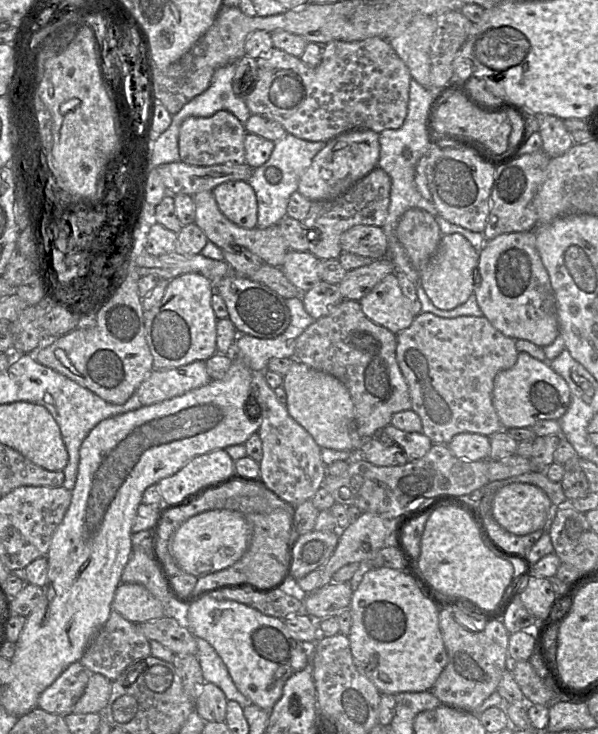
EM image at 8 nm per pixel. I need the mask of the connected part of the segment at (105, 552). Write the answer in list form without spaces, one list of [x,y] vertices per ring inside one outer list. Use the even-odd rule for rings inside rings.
[[[234,358],[229,371],[223,379],[211,380],[206,385],[190,390],[181,396],[149,406],[142,406],[137,410],[107,418],[98,423],[84,439],[79,450],[78,473],[75,487],[72,490],[71,503],[62,522],[53,534],[46,556],[48,559],[48,575],[47,581],[42,587],[43,595],[33,611],[26,617],[24,628],[16,642],[15,654],[11,659],[11,681],[2,687],[1,704],[8,714],[21,717],[37,708],[38,699],[41,693],[49,687],[70,664],[80,661],[90,642],[107,622],[112,612],[112,602],[116,589],[120,583],[122,583],[121,576],[123,570],[132,554],[132,525],[137,509],[141,504],[144,491],[149,486],[157,484],[161,479],[174,475],[193,458],[210,453],[214,450],[224,450],[228,446],[244,444],[252,434],[258,432],[262,423],[261,410],[257,418],[249,417],[252,403],[256,404],[255,399],[251,398],[251,381],[252,371],[240,359]]]

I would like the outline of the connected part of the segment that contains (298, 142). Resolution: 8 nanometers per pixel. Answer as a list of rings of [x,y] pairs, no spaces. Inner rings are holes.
[[[287,133],[275,142],[269,159],[253,170],[246,181],[254,190],[257,200],[257,227],[265,229],[277,225],[287,216],[287,205],[290,196],[297,191],[300,178],[310,167],[313,158],[326,145],[326,142],[311,142]]]

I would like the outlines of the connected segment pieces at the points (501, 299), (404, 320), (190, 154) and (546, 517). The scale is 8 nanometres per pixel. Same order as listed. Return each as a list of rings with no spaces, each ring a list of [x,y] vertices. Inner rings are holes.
[[[533,230],[501,234],[486,242],[479,253],[474,295],[483,316],[506,337],[527,340],[539,347],[545,347],[552,344],[559,335],[556,300],[548,272],[536,248]]]
[[[395,272],[382,279],[359,303],[368,319],[394,334],[408,328],[415,318]]]
[[[222,110],[214,115],[186,118],[179,130],[180,162],[192,166],[243,165],[245,163],[245,126],[232,113]]]
[[[512,483],[501,488],[492,502],[494,519],[515,535],[527,535],[546,528],[554,509],[542,489],[527,483]]]

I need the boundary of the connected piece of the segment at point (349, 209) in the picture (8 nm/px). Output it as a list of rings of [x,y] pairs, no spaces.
[[[376,167],[341,196],[329,201],[312,202],[306,218],[299,221],[304,227],[317,230],[317,243],[309,252],[320,261],[338,259],[342,253],[340,239],[345,231],[357,225],[382,227],[388,215],[390,190],[391,178]]]

